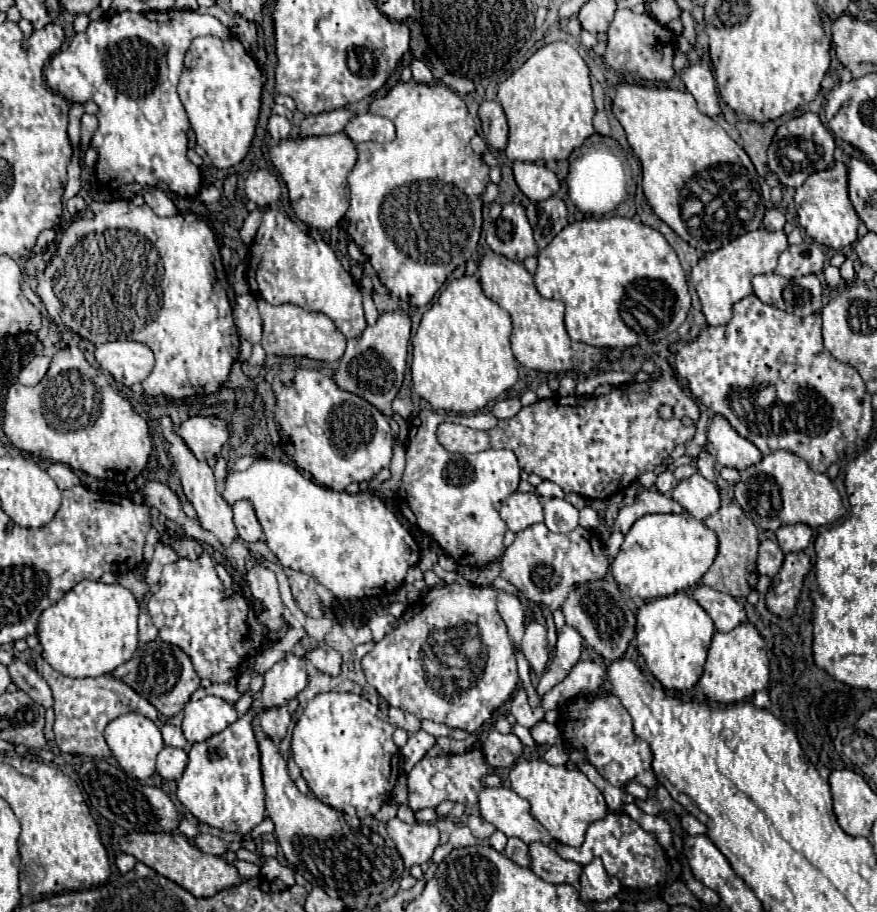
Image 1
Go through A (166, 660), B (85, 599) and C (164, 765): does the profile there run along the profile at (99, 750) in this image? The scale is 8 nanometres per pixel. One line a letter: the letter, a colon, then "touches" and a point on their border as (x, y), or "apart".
A: touches (136, 692)
B: touches (65, 674)
C: apart

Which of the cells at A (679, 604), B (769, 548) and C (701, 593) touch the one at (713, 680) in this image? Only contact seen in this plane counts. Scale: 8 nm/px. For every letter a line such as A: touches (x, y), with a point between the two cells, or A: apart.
A: touches (705, 658)
B: apart
C: touches (733, 628)

